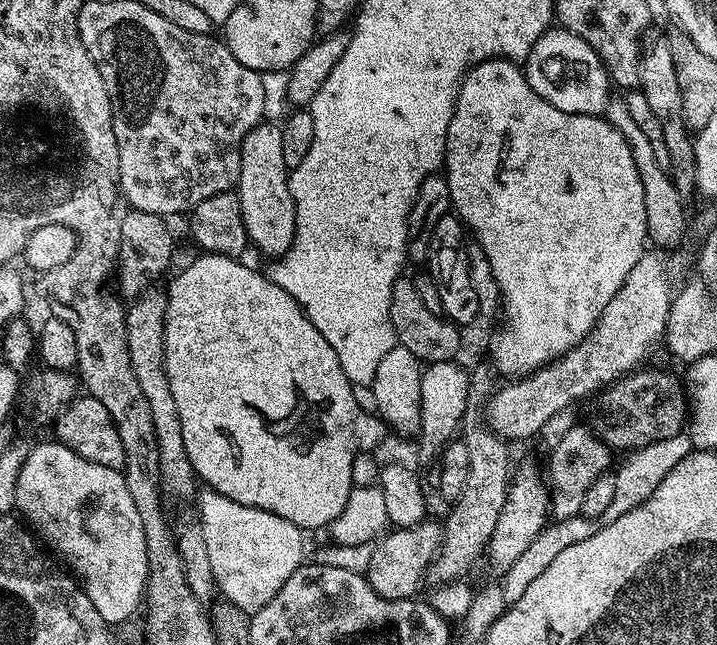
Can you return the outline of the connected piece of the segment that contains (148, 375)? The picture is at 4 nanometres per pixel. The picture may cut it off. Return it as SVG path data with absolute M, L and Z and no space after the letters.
M149 291L127 305L124 321L126 322L126 342L130 346L130 366L134 366L134 378L138 378L138 386L146 403L150 406L150 414L154 418L154 434L158 434L158 462L160 463L160 486L165 497L173 496L176 500L190 501L198 492L198 477L190 458L186 454L186 442L182 442L182 422L178 418L178 406L174 406L174 394L170 394L170 382L164 369L164 305L166 296L163 291Z

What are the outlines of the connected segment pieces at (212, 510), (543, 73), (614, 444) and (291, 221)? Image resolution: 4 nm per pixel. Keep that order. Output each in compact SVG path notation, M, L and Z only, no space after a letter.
M209 488L199 491L197 502L200 506L198 523L203 530L219 593L245 615L258 613L303 563L303 531L276 514L234 502Z
M559 26L549 27L538 38L523 65L530 86L543 100L563 112L604 116L610 99L610 77L605 61L582 38Z
M637 369L612 382L602 393L602 416L598 434L611 449L628 452L654 441L672 438L683 431L688 398L683 383L664 370Z
M279 123L255 124L240 147L240 180L234 189L242 206L242 222L246 226L248 243L264 256L286 255L294 242L296 211L288 185L289 168L282 155L282 127Z

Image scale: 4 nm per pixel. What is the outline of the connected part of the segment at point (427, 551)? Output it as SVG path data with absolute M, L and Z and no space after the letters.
M426 518L414 527L396 528L389 531L372 549L372 557L366 569L370 586L382 598L413 599L417 595L415 592L419 590L420 583L425 583L426 573L440 551L443 537L441 525L437 521L435 524L432 518Z

